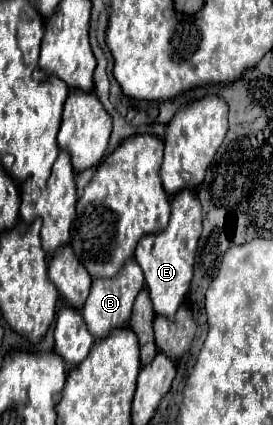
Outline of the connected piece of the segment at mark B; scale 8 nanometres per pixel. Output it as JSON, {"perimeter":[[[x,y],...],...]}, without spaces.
{"perimeter":[[[135,259],[127,261],[127,265],[123,265],[121,271],[111,279],[93,279],[91,293],[89,293],[87,303],[85,303],[81,313],[85,317],[85,323],[91,331],[91,335],[97,341],[101,337],[107,337],[113,329],[119,329],[121,325],[129,325],[133,301],[135,301],[135,297],[141,289],[143,289],[143,271],[141,271],[141,267],[137,265]]]}

